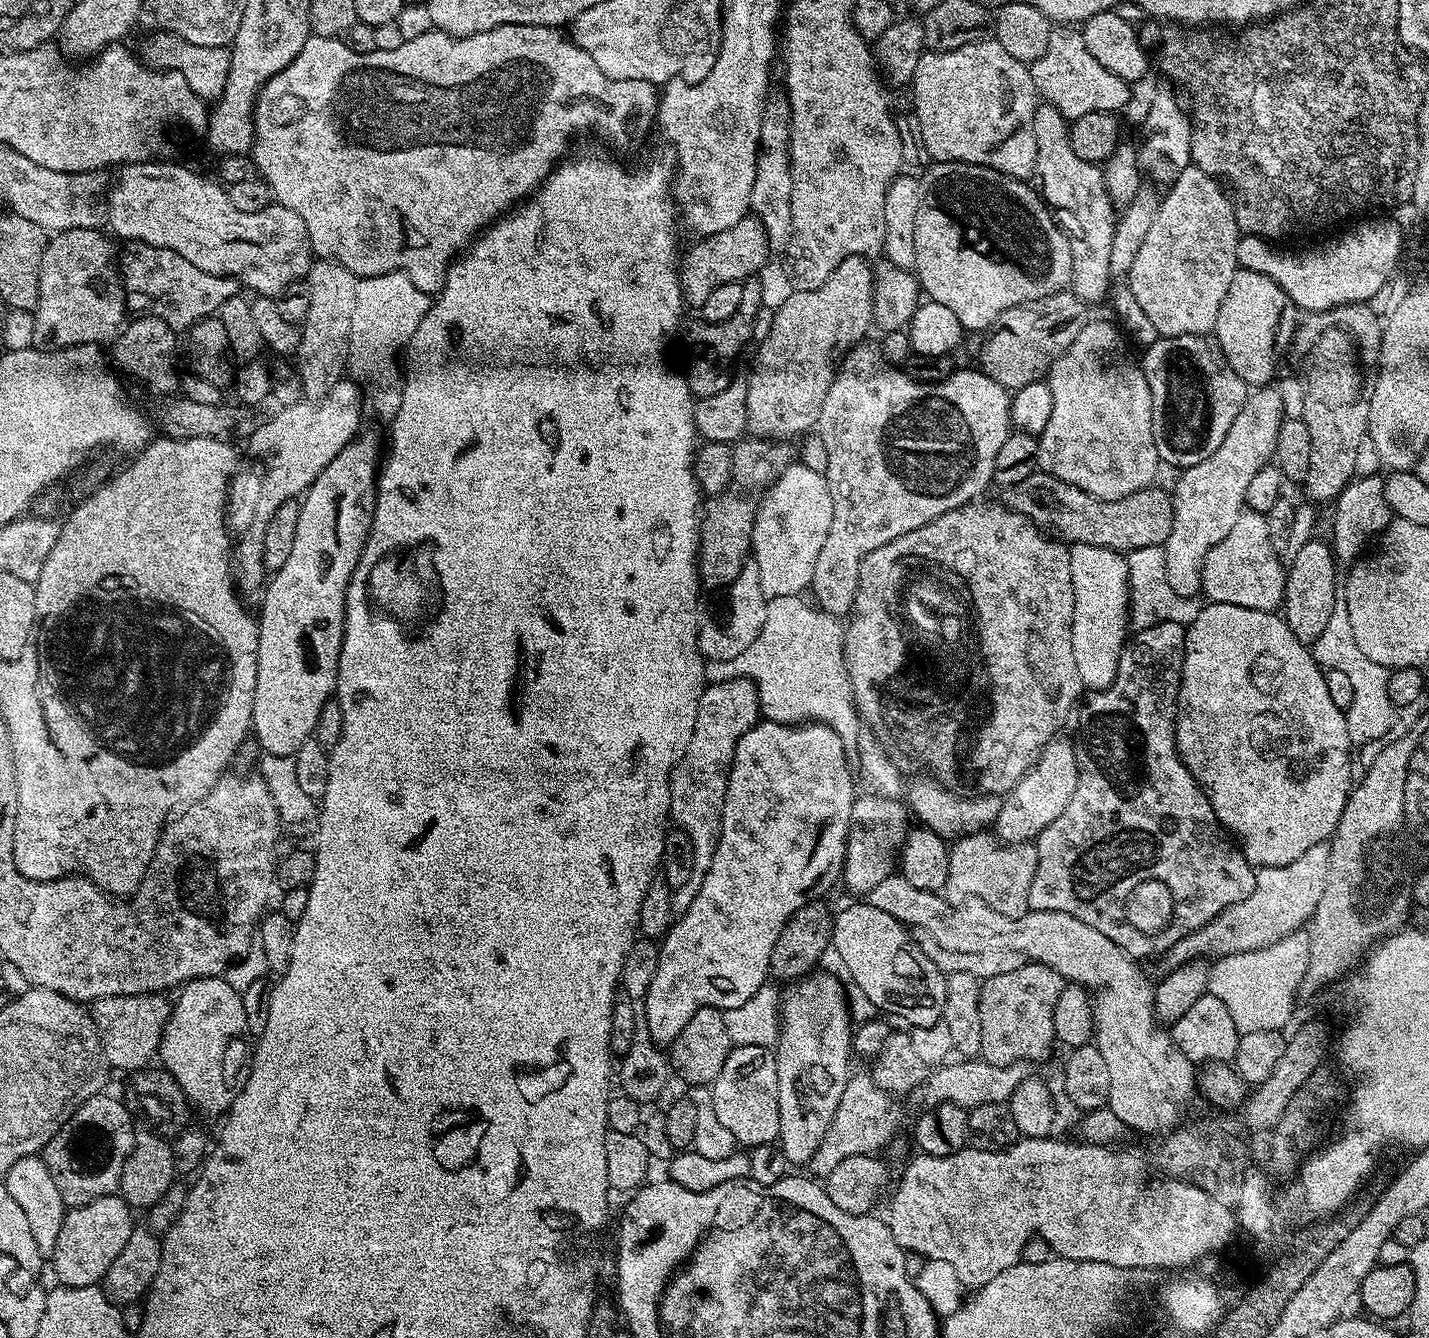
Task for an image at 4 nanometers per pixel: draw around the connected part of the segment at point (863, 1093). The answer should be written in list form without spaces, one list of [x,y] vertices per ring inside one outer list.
[[[853,1075],[848,1085],[842,1090],[842,1098],[838,1102],[838,1110],[818,1146],[814,1150],[811,1160],[808,1161],[807,1171],[816,1178],[826,1178],[842,1158],[851,1156],[867,1156],[879,1153],[880,1147],[900,1128],[900,1108],[889,1093],[884,1092],[871,1075]]]

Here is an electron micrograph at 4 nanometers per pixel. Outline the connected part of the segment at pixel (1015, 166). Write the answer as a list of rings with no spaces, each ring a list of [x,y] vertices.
[[[985,38],[949,52],[924,50],[913,72],[911,90],[912,100],[916,103],[916,120],[920,123],[920,140],[933,161],[957,160],[963,164],[981,164],[1023,181],[1035,173],[1036,87],[1029,65],[1006,54],[995,38]]]

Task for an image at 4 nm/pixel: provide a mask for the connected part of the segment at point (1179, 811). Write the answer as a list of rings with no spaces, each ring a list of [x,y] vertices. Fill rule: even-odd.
[[[1162,622],[1149,628],[1141,628],[1135,633],[1136,637],[1129,639],[1120,651],[1120,661],[1116,667],[1116,677],[1111,686],[1106,691],[1096,690],[1091,693],[1088,701],[1083,701],[1084,709],[1080,712],[1080,717],[1076,720],[1076,736],[1074,743],[1076,745],[1076,761],[1080,767],[1078,774],[1078,786],[1074,790],[1074,798],[1070,798],[1070,806],[1042,830],[1042,834],[1036,837],[1034,843],[1036,853],[1038,854],[1038,870],[1034,874],[1034,882],[1030,882],[1030,898],[1028,899],[1029,909],[1033,912],[1065,912],[1078,922],[1086,922],[1098,934],[1106,934],[1114,946],[1118,946],[1122,951],[1128,953],[1133,960],[1143,962],[1147,956],[1163,957],[1182,938],[1186,938],[1194,930],[1206,926],[1206,922],[1213,920],[1222,910],[1229,908],[1234,902],[1242,902],[1250,898],[1250,890],[1254,890],[1256,881],[1256,872],[1253,865],[1249,864],[1248,859],[1244,857],[1243,852],[1230,839],[1229,833],[1223,824],[1214,814],[1210,802],[1204,797],[1204,791],[1196,785],[1196,780],[1190,774],[1190,770],[1180,760],[1180,754],[1176,751],[1176,730],[1174,727],[1174,696],[1168,693],[1168,687],[1179,685],[1180,671],[1184,669],[1184,637],[1186,635],[1185,625],[1178,622]],[[1147,880],[1157,880],[1165,883],[1173,895],[1173,918],[1161,929],[1160,932],[1153,934],[1143,933],[1134,925],[1128,923],[1125,916],[1127,898],[1139,883]]]

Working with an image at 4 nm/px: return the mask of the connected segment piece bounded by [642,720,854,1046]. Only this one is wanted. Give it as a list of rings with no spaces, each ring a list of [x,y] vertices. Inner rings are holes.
[[[773,720],[757,722],[742,738],[736,747],[732,759],[732,769],[728,775],[724,809],[720,815],[720,843],[714,850],[714,858],[710,862],[710,870],[700,883],[694,902],[684,912],[679,913],[678,919],[671,925],[667,935],[659,945],[660,957],[658,970],[654,974],[654,982],[650,982],[650,990],[642,1001],[644,1005],[644,1020],[648,1024],[648,1036],[655,1044],[671,1046],[679,1036],[679,1032],[690,1022],[690,1018],[703,1007],[714,1007],[721,1010],[742,1006],[759,990],[765,987],[770,976],[770,954],[780,937],[784,924],[809,899],[808,891],[828,892],[835,880],[841,879],[844,870],[844,851],[848,849],[848,827],[852,821],[852,772],[848,769],[848,756],[843,742],[825,724],[775,724]]]

